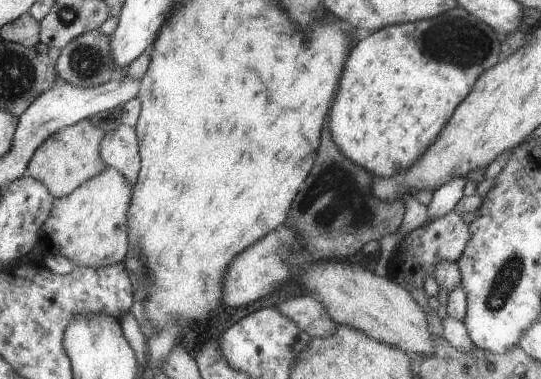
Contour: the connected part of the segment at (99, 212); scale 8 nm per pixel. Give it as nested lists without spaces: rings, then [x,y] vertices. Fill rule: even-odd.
[[[107,165],[101,173],[82,182],[70,195],[54,200],[53,212],[42,226],[46,253],[66,256],[74,265],[108,267],[125,261],[129,248],[128,210],[134,186],[122,171]]]

